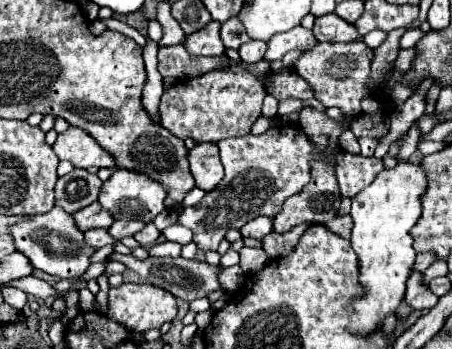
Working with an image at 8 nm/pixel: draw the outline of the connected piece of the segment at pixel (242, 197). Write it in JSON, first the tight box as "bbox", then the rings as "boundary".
{"bbox":[178,123,312,251],"boundary":[[[288,123],[288,127],[274,127],[262,135],[224,139],[218,147],[222,165],[226,167],[222,183],[206,193],[196,207],[184,207],[182,213],[178,213],[178,223],[194,233],[192,241],[204,251],[218,249],[228,229],[240,229],[260,215],[278,215],[282,203],[302,191],[310,179],[312,145],[298,125]]]}

